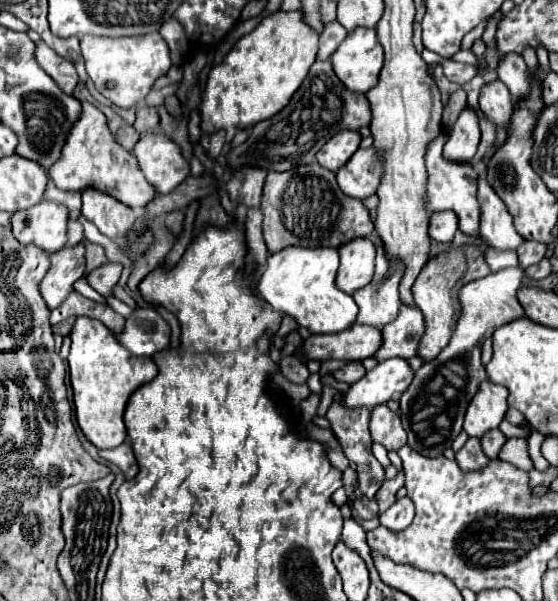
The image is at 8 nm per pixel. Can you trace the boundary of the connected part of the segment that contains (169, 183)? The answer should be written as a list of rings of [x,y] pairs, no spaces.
[[[164,133],[144,135],[132,151],[146,179],[158,193],[170,193],[190,175],[190,161]]]

